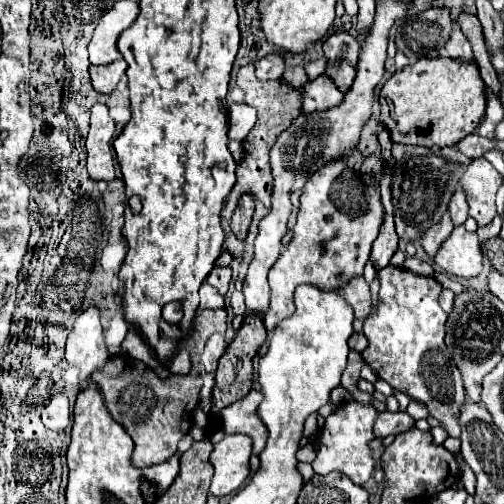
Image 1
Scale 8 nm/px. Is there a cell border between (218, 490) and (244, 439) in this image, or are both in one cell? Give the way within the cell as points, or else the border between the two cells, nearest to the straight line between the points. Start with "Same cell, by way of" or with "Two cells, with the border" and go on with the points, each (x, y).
Same cell, by way of (228, 463)

